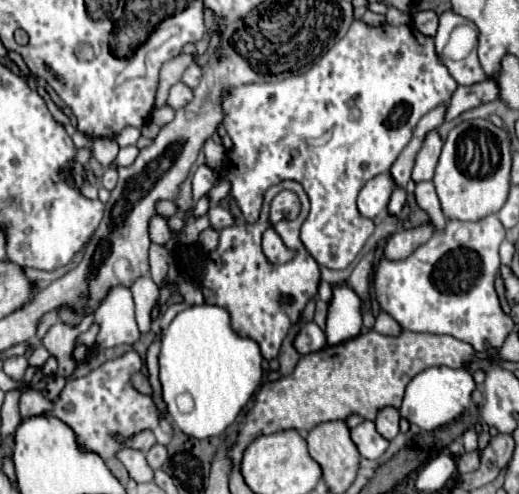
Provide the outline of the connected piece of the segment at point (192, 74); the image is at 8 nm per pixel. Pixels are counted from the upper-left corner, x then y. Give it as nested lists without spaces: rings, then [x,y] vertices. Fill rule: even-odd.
[[[191,63],[189,69],[187,69],[187,71],[183,73],[183,77],[181,77],[181,81],[183,81],[187,87],[191,87],[191,89],[197,87],[199,79],[201,79],[201,67],[195,65],[195,63]]]

